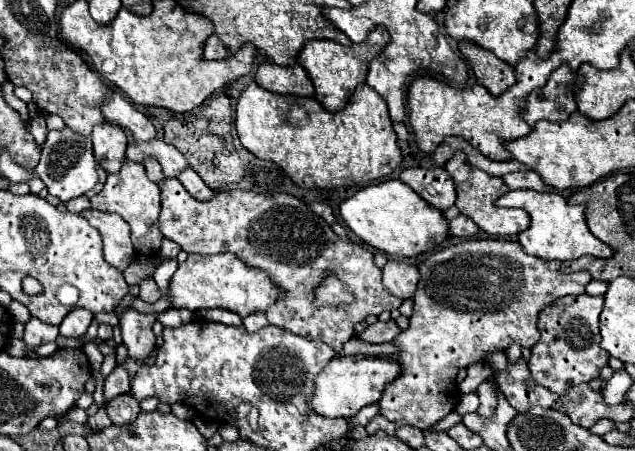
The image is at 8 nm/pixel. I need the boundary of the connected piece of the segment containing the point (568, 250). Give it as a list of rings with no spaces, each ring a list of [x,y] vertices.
[[[516,189],[500,197],[496,205],[498,207],[520,207],[530,215],[530,227],[528,231],[522,231],[518,235],[518,243],[524,247],[526,253],[534,257],[540,257],[544,261],[552,261],[552,259],[568,261],[568,259],[578,259],[582,255],[592,255],[600,259],[612,257],[612,249],[590,233],[586,219],[584,219],[584,205],[568,205],[562,195]]]

